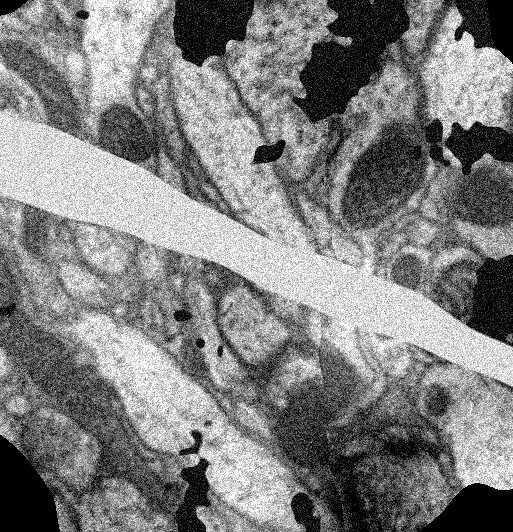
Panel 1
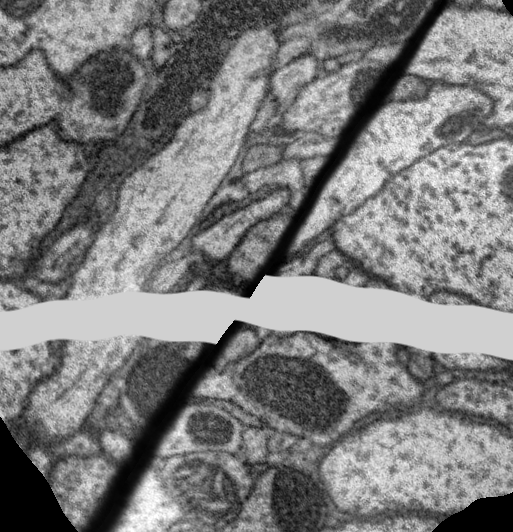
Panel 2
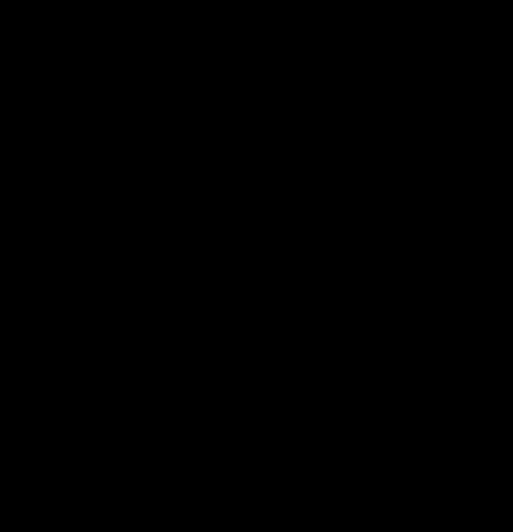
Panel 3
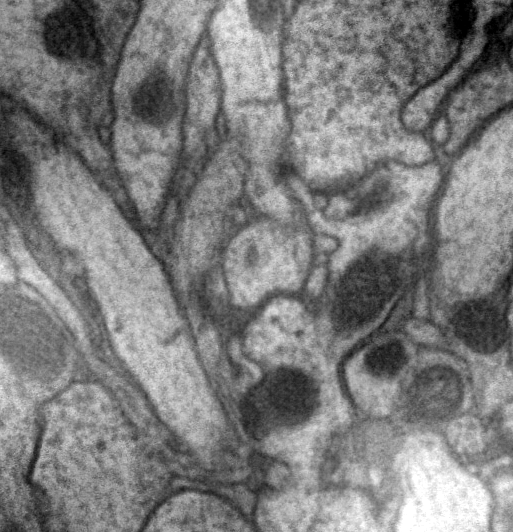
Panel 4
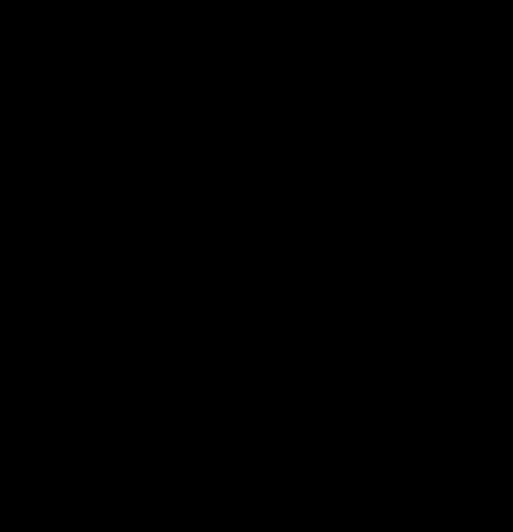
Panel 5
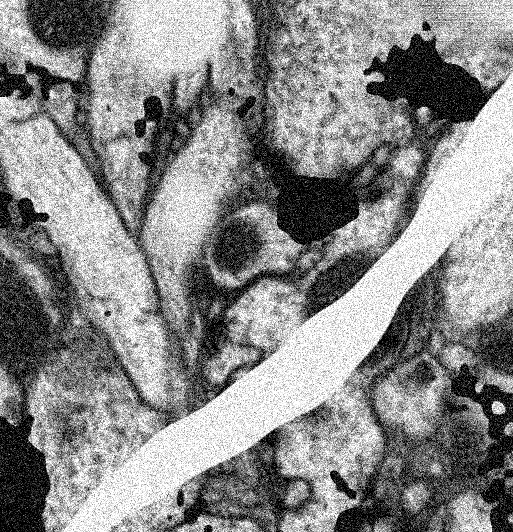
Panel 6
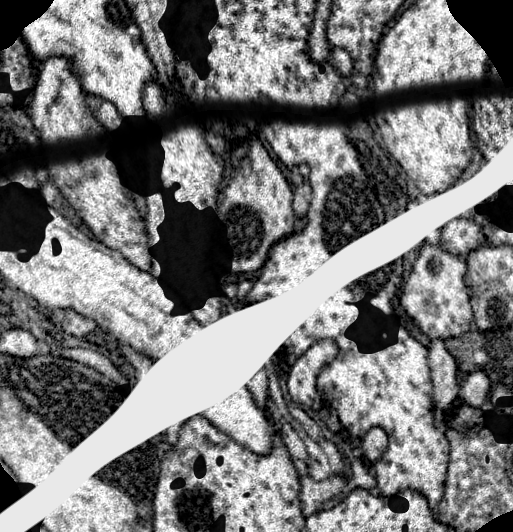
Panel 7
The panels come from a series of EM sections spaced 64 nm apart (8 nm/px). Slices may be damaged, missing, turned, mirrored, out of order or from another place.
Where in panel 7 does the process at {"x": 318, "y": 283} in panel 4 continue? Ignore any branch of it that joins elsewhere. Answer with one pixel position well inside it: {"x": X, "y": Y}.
{"x": 302, "y": 198}

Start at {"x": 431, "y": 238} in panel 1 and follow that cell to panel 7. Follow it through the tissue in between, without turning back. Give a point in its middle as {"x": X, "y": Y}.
{"x": 460, "y": 237}

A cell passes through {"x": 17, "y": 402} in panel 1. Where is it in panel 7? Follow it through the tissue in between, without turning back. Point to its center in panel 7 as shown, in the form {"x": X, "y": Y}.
{"x": 14, "y": 341}

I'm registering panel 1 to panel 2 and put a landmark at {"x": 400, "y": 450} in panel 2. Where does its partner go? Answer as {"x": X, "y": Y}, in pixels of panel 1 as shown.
{"x": 452, "y": 102}

